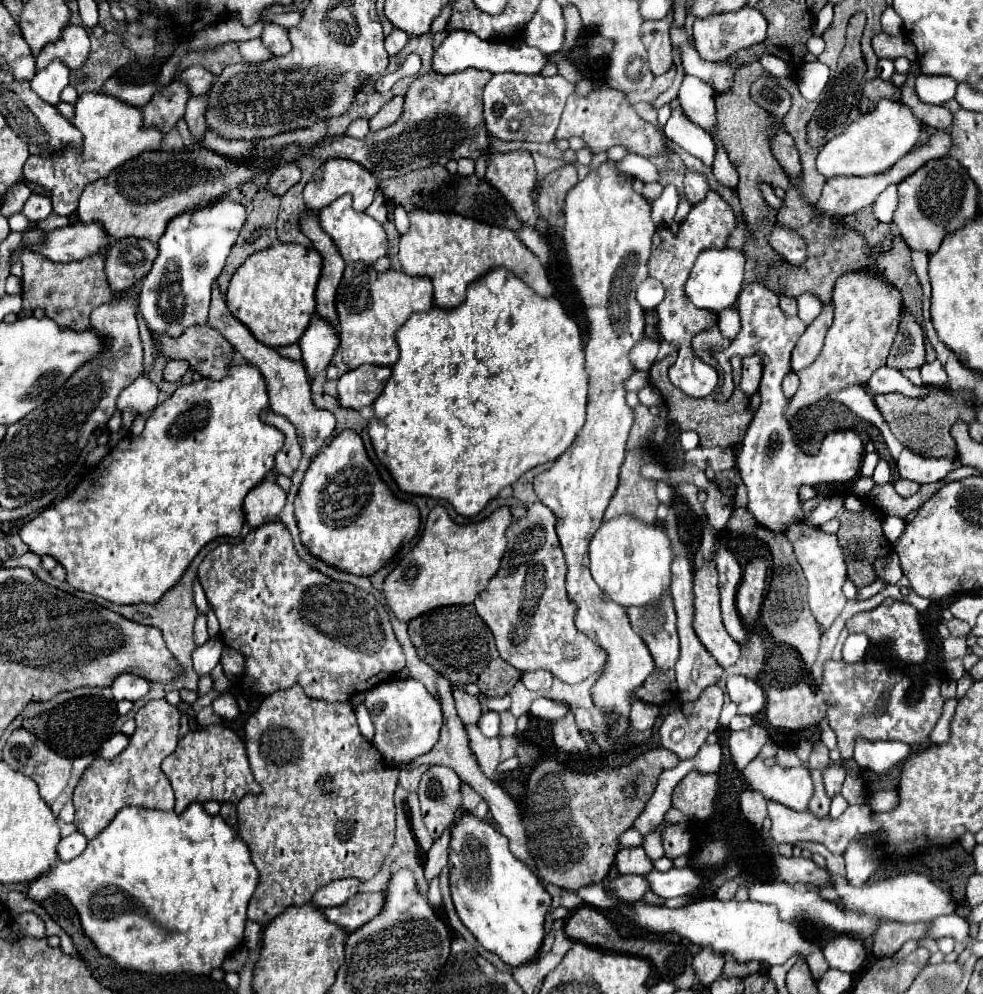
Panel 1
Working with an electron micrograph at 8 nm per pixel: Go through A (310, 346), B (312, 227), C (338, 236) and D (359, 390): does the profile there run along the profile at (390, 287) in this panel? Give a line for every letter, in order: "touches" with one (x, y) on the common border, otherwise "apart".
A: touches (339, 340)
B: touches (337, 314)
C: touches (360, 260)
D: touches (371, 363)

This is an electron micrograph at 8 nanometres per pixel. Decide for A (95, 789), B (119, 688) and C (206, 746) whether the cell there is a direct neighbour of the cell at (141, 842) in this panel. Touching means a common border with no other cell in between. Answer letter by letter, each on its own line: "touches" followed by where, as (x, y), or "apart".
A: touches (130, 805)
B: apart
C: touches (187, 807)

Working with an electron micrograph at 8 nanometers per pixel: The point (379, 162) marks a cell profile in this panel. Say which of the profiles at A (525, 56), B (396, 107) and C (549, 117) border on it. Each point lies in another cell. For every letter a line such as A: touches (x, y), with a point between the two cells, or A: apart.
A: touches (464, 69)
B: touches (394, 122)
C: touches (483, 107)

